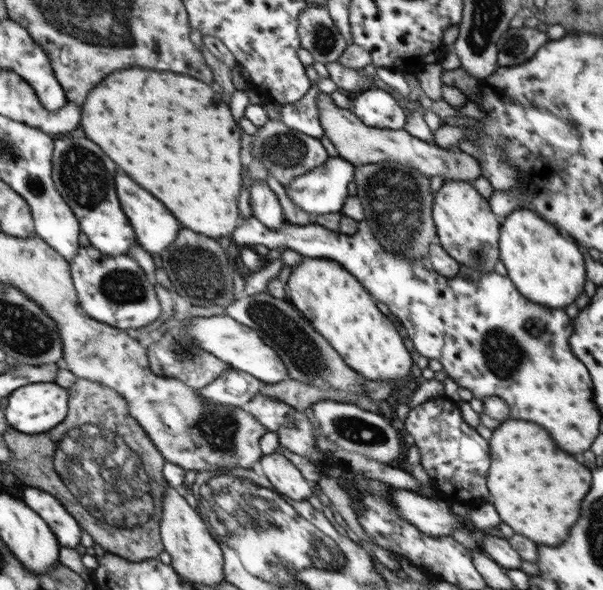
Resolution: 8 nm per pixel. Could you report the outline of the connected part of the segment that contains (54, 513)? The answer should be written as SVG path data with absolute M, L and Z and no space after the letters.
M25 487L22 500L54 530L63 547L75 549L75 546L79 546L81 527L57 498L45 489Z

